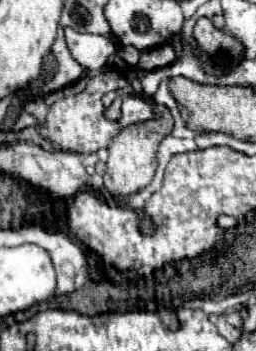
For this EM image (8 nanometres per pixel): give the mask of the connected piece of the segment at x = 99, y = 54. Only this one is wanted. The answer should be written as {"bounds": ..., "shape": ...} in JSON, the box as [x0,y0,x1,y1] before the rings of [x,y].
{"bounds":[64,27,116,69],"shape":[[[68,27],[64,31],[66,31],[66,43],[68,43],[68,49],[70,49],[72,57],[84,69],[104,67],[106,59],[116,51],[116,47],[112,47],[114,41],[110,37],[78,33],[78,31],[72,31]]]}

